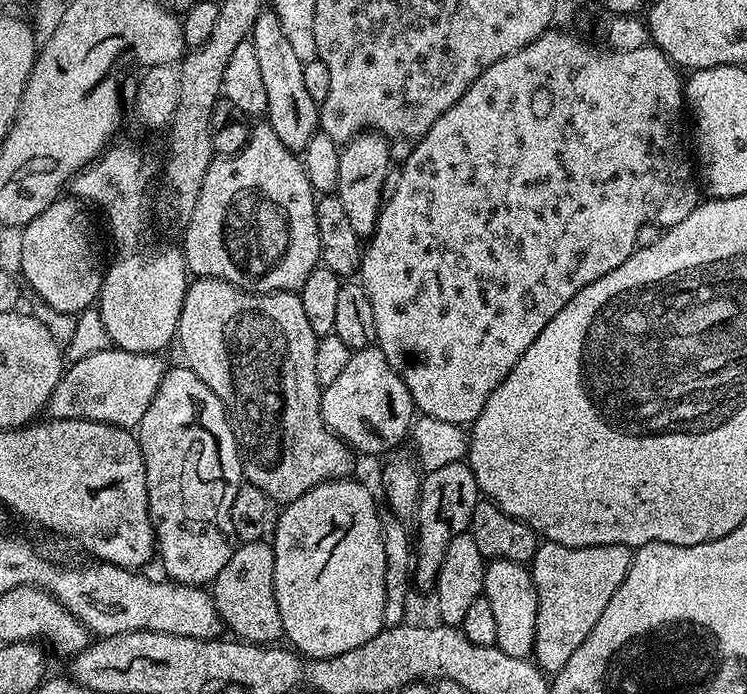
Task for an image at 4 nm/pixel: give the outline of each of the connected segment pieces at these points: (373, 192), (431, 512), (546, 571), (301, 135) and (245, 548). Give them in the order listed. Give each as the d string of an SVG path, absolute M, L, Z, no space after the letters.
M372 130L347 141L338 153L338 186L335 195L340 197L342 207L354 234L362 238L371 238L378 226L380 209L386 203L384 183L388 180L388 144L389 141L379 132Z
M464 462L442 466L442 470L429 472L421 479L420 500L416 504L414 517L416 528L420 531L418 567L415 569L414 576L422 587L431 589L435 585L436 575L442 566L442 558L446 558L446 546L450 546L454 538L468 531L474 506L481 496L472 469Z
M549 540L537 547L530 565L532 581L538 594L538 622L536 623L536 642L534 644L534 660L545 673L555 674L570 662L570 654L586 642L586 634L594 630L598 618L602 618L602 610L610 598L614 598L614 590L622 586L626 574L632 565L633 549L626 544L599 544L585 548L571 548L562 546L558 542Z
M273 9L260 12L258 20L252 28L250 43L255 48L261 67L262 82L267 92L267 123L282 139L282 144L295 152L302 152L319 131L319 105L307 93L303 83L302 70L305 61L298 58L294 46L282 30L281 20Z
M255 540L233 547L226 566L222 566L210 585L210 595L225 629L233 637L250 644L272 646L279 641L276 639L284 636L282 614L274 590L274 550L271 543Z

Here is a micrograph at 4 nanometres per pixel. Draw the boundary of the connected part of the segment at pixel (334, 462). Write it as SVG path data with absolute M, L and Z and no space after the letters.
M209 276L203 278L196 278L189 283L188 293L184 295L184 305L182 306L182 314L180 315L180 327L178 329L178 345L180 344L180 352L184 355L183 363L194 370L194 374L198 374L198 378L202 378L202 382L206 382L206 386L210 386L210 390L214 390L214 394L218 394L221 400L224 401L224 407L228 410L228 419L232 422L232 430L236 434L236 444L240 448L240 464L244 468L244 480L249 484L258 486L262 491L268 495L269 501L278 502L277 505L283 506L285 504L292 503L293 500L302 498L302 494L306 494L314 486L319 484L325 484L328 480L339 480L347 477L348 472L352 468L352 456L354 452L349 445L345 444L339 436L335 436L333 432L326 426L326 422L322 418L320 413L320 393L322 386L318 382L318 374L316 373L316 345L318 343L318 337L314 334L314 330L310 330L310 322L306 322L306 310L302 310L302 302L300 301L299 295L296 292L258 292L250 293L243 290L238 290L233 284L228 284L225 280L215 280Z

